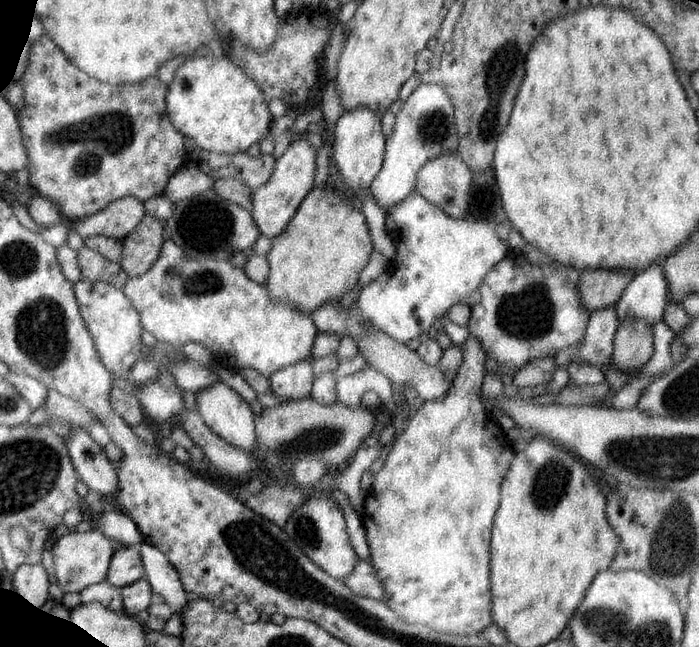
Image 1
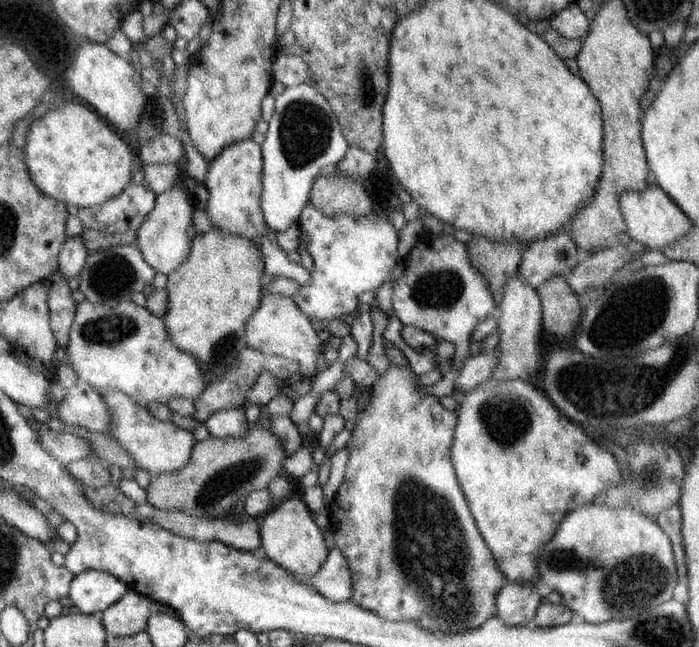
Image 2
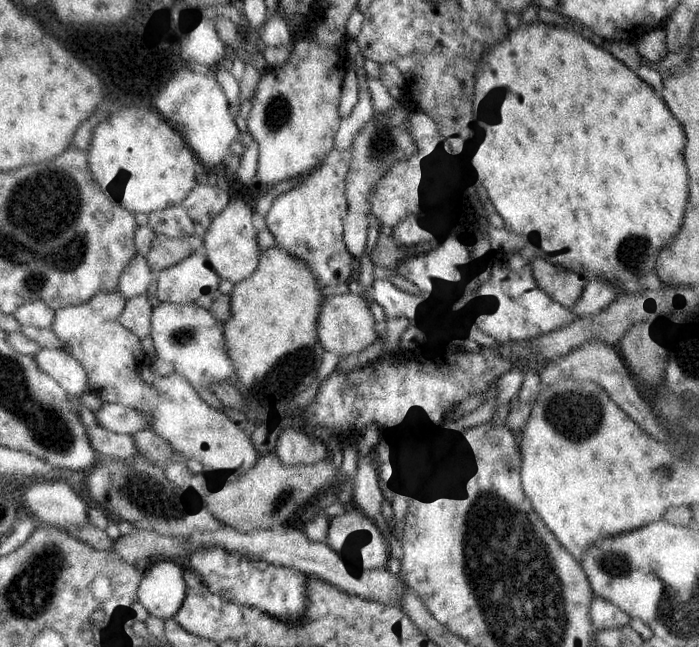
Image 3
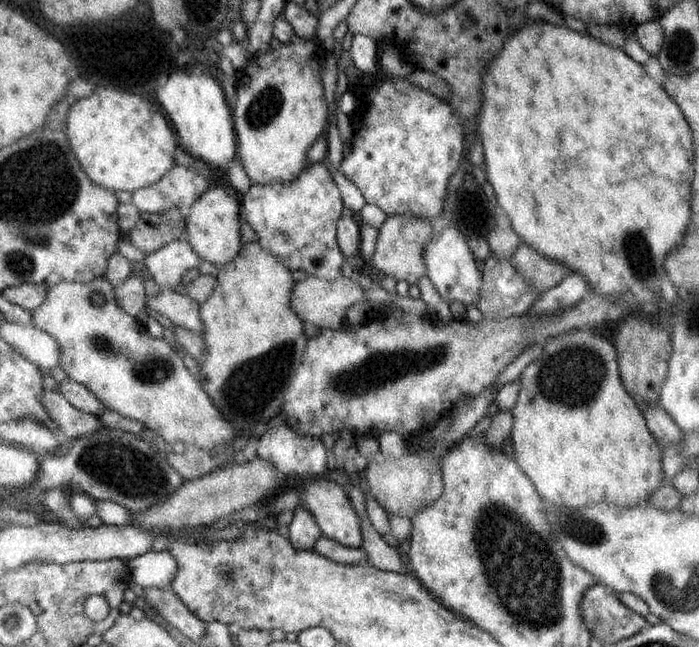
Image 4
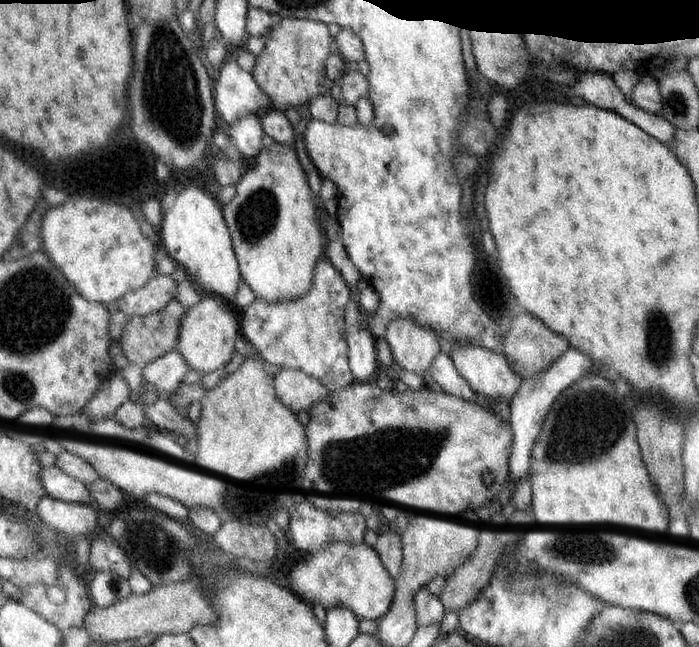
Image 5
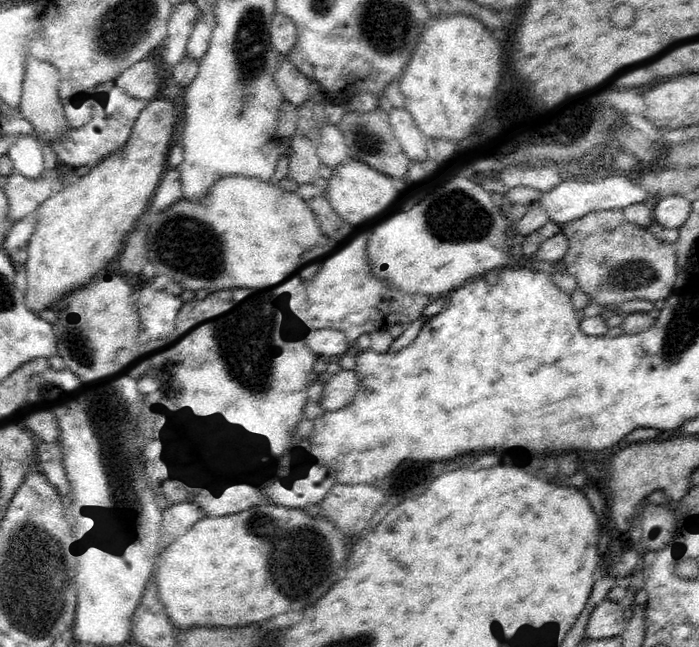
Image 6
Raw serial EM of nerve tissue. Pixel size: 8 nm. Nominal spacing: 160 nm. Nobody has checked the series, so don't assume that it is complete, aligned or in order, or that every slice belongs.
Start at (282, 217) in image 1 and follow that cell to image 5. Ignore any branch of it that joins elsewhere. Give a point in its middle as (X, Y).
(210, 334)

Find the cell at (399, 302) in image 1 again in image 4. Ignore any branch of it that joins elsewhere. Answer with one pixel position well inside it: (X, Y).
(450, 267)

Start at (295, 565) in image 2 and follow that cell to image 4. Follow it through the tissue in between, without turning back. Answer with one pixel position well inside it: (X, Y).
(336, 518)

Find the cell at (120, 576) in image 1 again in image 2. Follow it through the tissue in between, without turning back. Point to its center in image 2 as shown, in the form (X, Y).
(129, 616)

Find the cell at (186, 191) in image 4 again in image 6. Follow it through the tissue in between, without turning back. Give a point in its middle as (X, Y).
(412, 143)

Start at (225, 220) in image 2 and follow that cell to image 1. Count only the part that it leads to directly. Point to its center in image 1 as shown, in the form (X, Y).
(359, 150)

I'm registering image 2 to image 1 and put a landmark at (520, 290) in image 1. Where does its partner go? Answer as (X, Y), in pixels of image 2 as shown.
(434, 259)

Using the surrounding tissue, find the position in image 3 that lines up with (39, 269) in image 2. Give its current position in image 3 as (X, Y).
(117, 276)

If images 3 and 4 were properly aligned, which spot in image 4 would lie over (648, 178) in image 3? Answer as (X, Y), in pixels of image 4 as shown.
(641, 154)

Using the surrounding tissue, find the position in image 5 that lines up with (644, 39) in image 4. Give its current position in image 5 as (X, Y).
(627, 87)

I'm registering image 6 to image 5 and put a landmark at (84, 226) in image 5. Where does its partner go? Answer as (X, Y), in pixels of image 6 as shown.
(476, 78)

